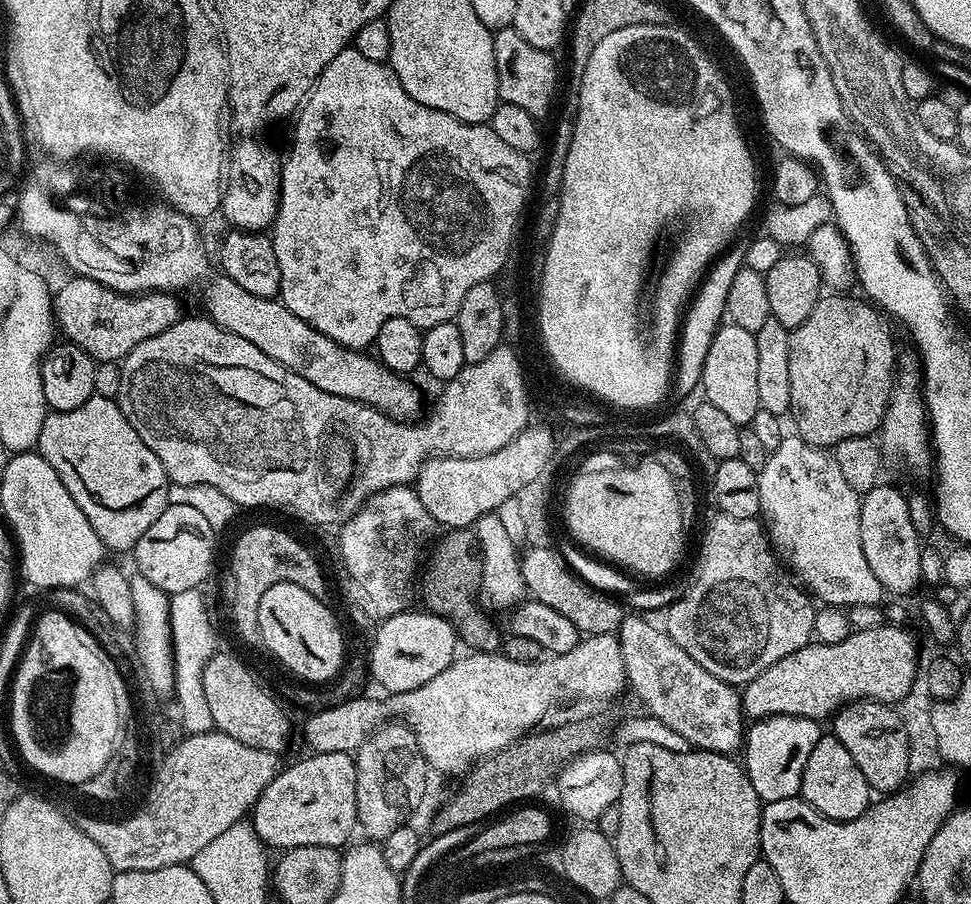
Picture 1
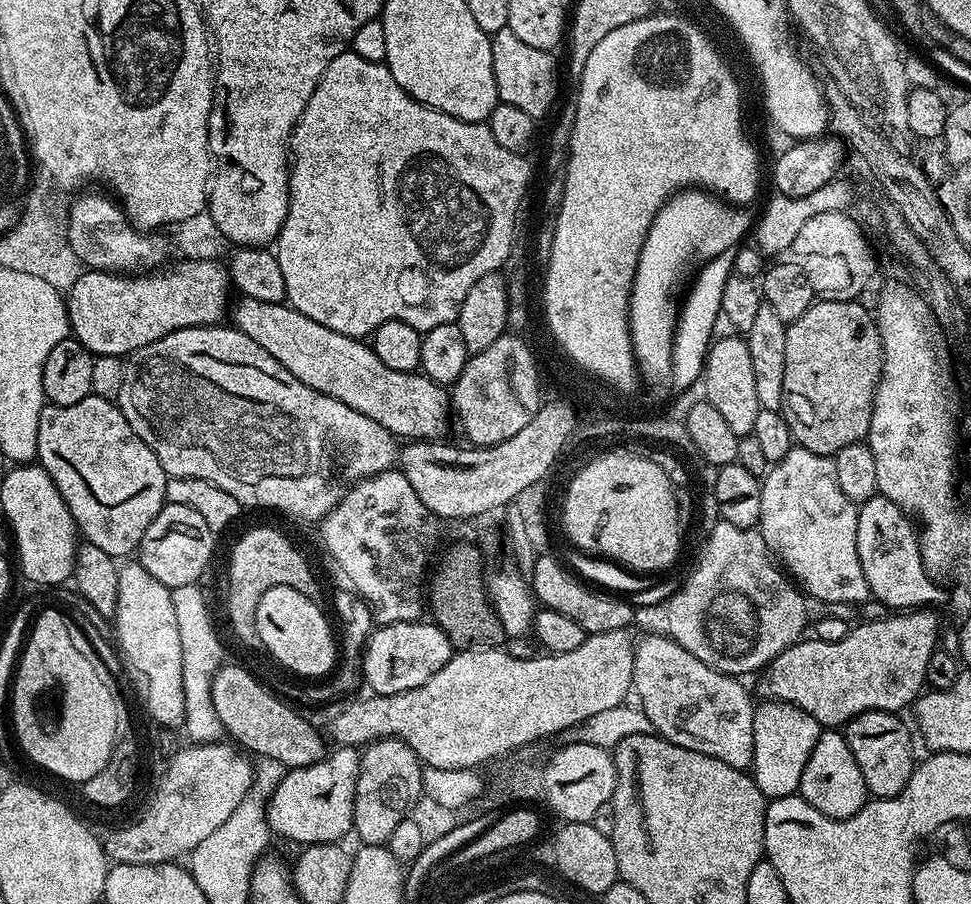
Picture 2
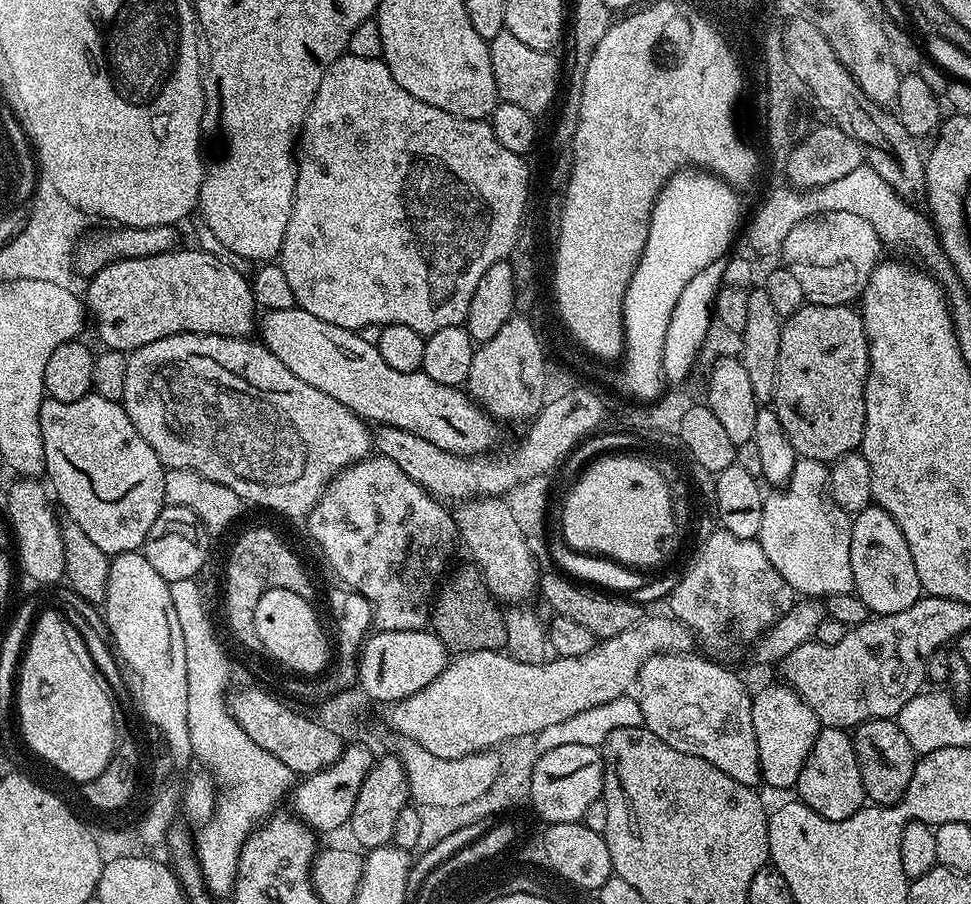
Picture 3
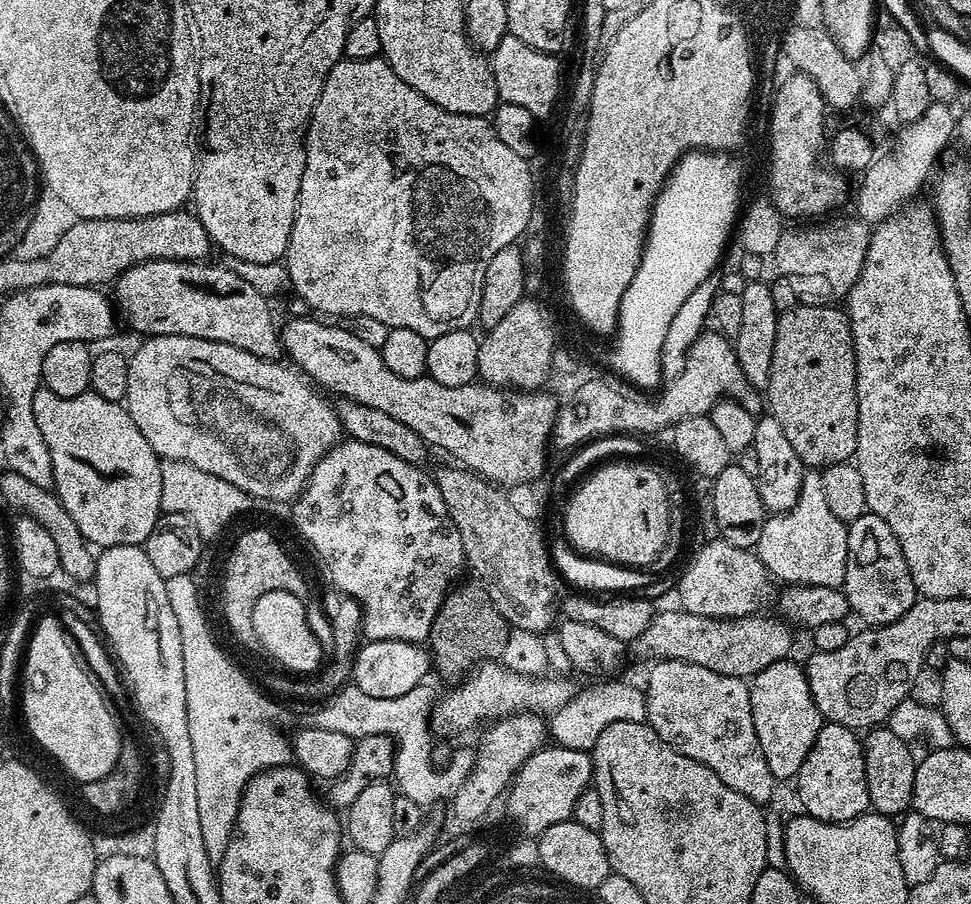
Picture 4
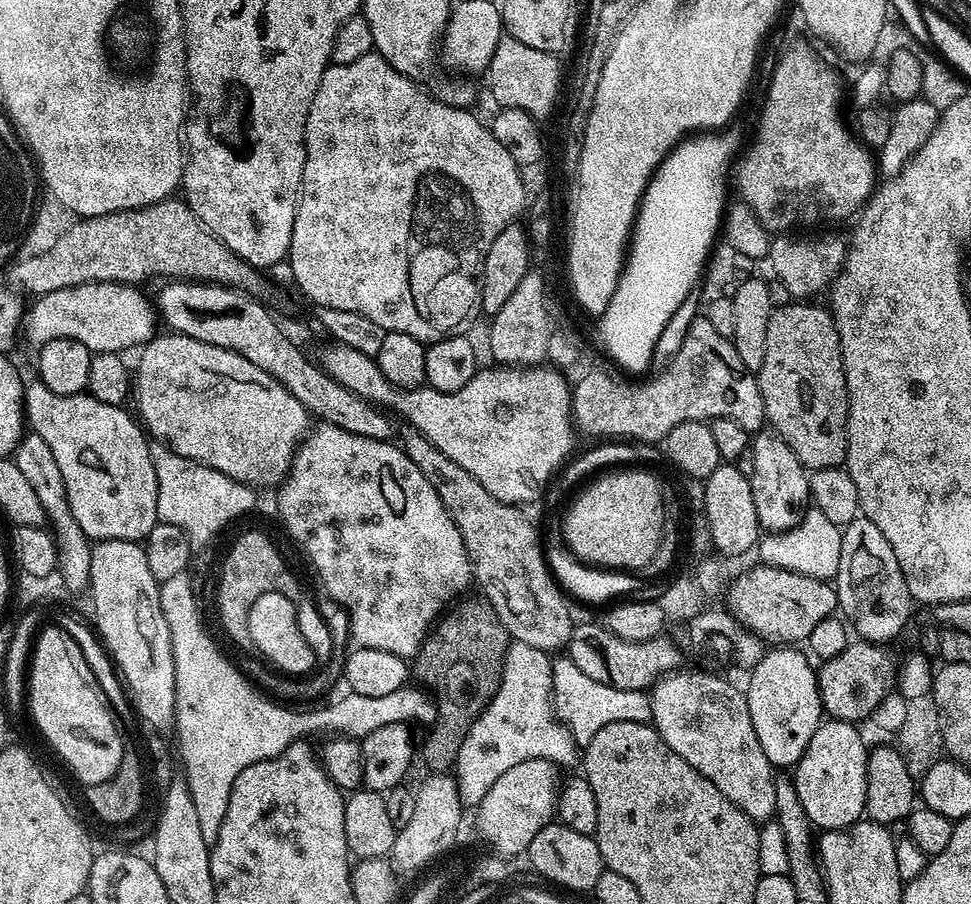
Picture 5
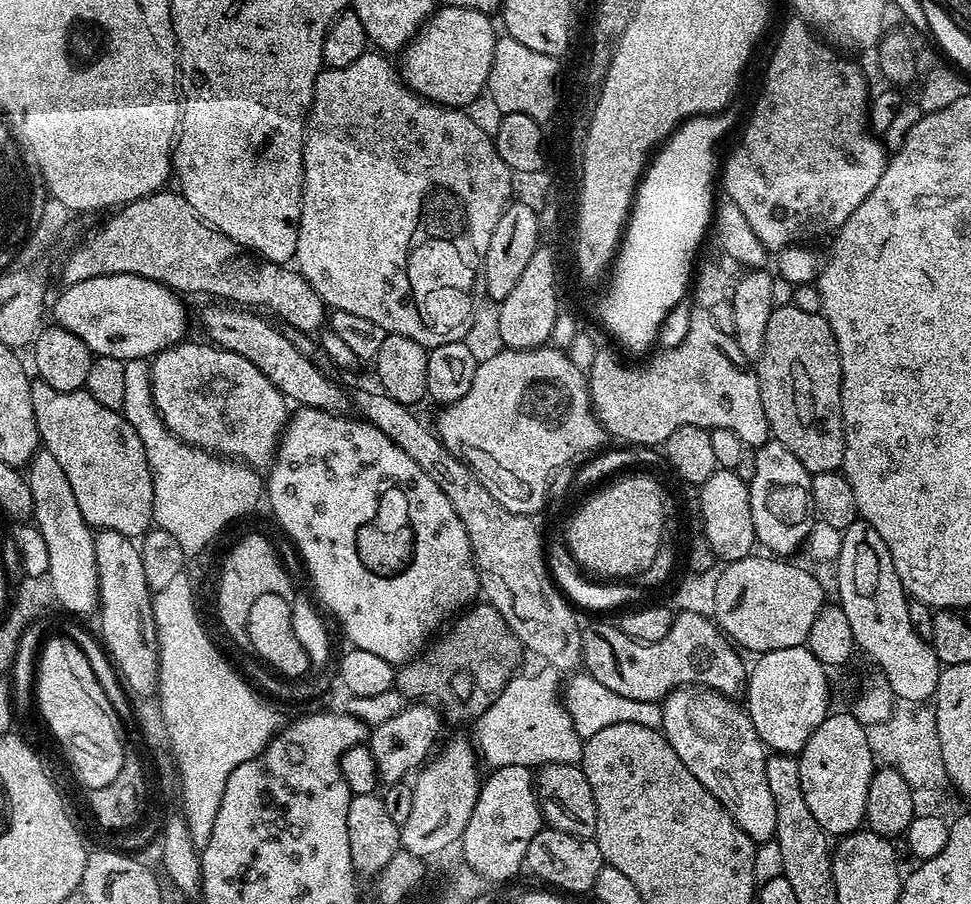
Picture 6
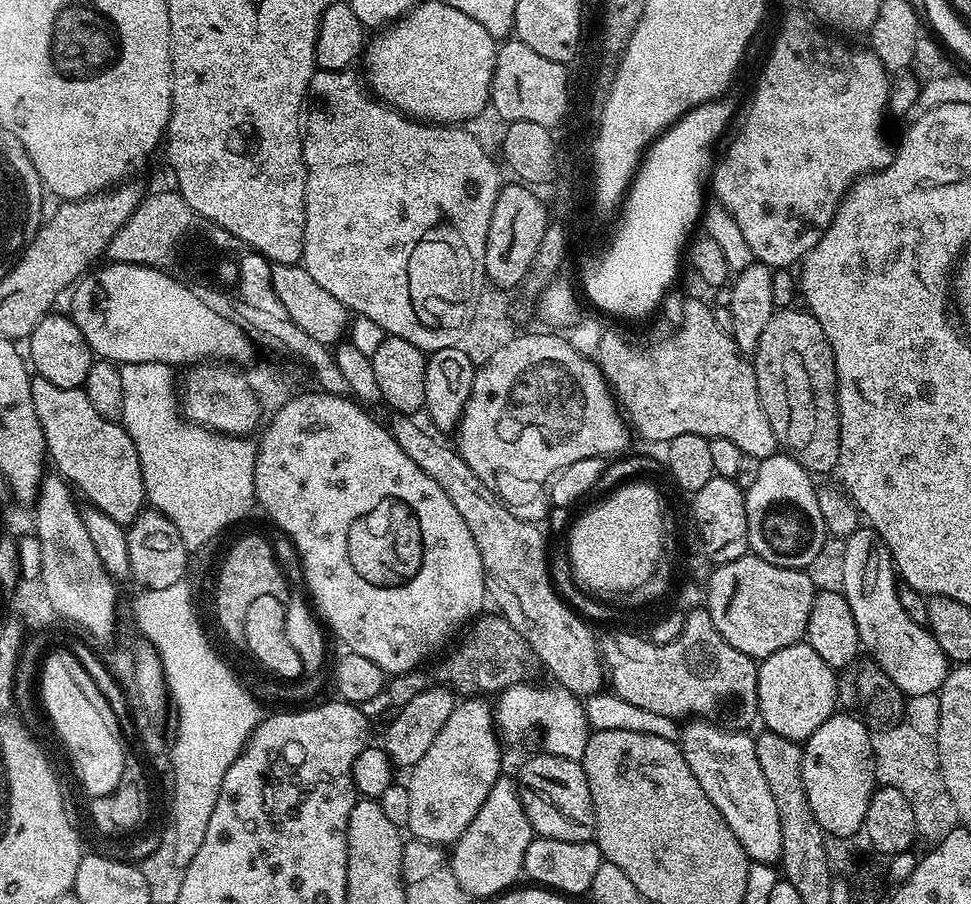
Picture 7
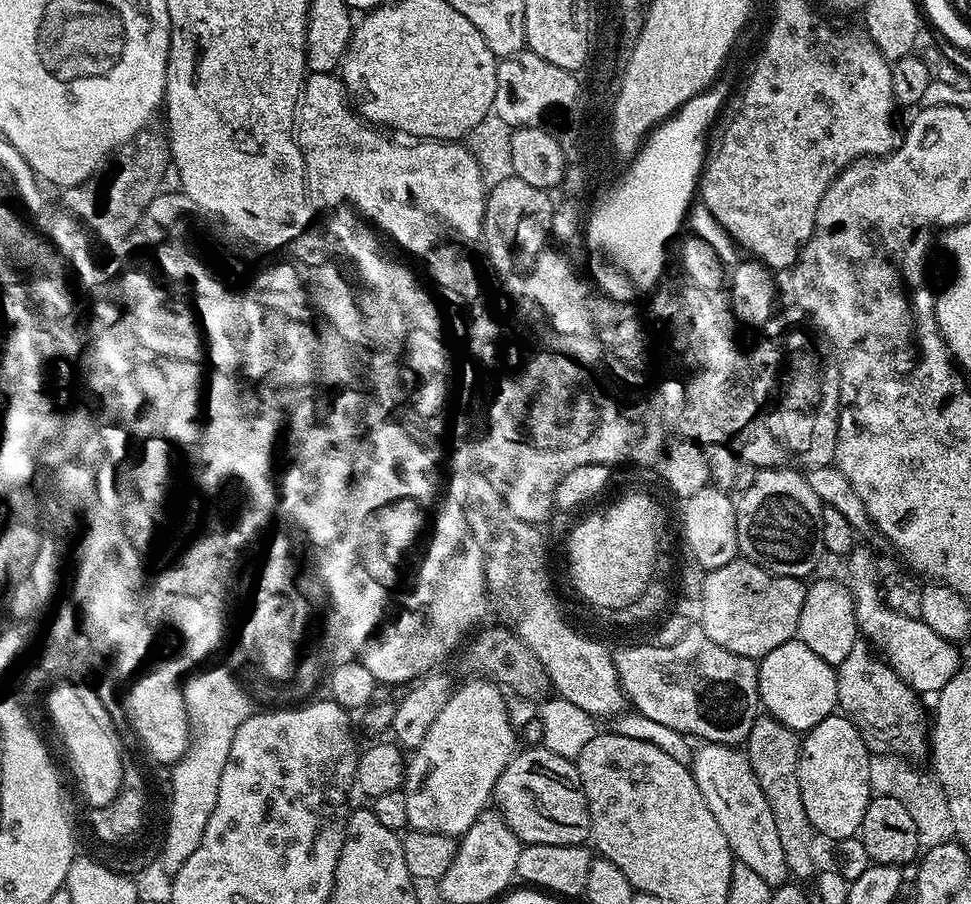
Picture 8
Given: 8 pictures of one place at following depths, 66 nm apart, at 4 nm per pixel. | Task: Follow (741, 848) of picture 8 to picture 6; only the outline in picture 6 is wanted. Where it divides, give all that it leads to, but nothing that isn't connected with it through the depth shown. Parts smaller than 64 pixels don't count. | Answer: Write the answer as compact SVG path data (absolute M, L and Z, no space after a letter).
M675 688L662 701L662 729L665 738L674 746L674 754L686 762L690 774L722 802L722 806L738 822L742 830L757 844L775 837L777 810L767 784L767 749L747 711L729 697L712 688Z

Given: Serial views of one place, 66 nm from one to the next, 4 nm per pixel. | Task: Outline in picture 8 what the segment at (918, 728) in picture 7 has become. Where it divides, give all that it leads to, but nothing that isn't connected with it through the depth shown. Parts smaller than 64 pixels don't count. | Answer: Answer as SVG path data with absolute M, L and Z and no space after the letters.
M880 752L872 756L870 782L873 795L896 797L903 803L918 827L921 849L927 850L951 841L955 835L953 819L950 818L949 803L946 802L945 792L942 791L939 781L933 775L925 776L903 760L903 757L890 752Z

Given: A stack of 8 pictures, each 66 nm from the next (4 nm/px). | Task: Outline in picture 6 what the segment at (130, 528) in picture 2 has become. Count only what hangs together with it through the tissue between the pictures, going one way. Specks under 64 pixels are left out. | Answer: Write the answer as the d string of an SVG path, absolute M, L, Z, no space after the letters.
M32 380L32 405L36 429L40 431L41 445L58 458L62 465L66 479L74 490L74 498L78 498L78 510L82 510L82 518L94 530L118 530L118 534L126 534L133 538L140 538L147 528L153 527L152 507L154 506L154 482L150 474L150 466L146 458L146 450L142 446L142 438L130 426L123 411L115 412L95 398L90 398L86 391L63 392L54 390L45 380Z

